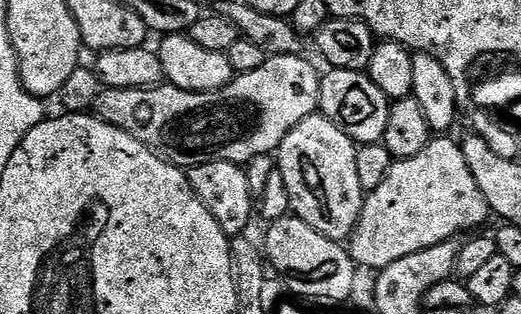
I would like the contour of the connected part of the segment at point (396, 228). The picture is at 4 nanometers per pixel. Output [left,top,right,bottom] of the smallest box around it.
[350,138,490,270]

